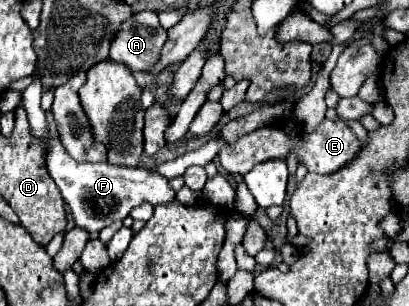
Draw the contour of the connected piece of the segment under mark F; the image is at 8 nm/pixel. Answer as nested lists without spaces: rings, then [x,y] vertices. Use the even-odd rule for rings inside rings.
[[[32,81],[22,93],[18,107],[24,107],[30,123],[30,133],[36,139],[42,139],[48,143],[46,147],[46,169],[54,183],[58,185],[64,203],[68,203],[72,219],[76,227],[88,231],[88,233],[100,233],[104,227],[112,225],[112,221],[122,221],[128,217],[128,213],[140,205],[140,201],[152,201],[152,205],[164,205],[176,197],[176,193],[170,189],[168,179],[142,167],[124,167],[124,165],[110,165],[110,163],[76,163],[66,149],[60,145],[60,141],[50,133],[46,113],[40,107],[40,95],[42,85],[40,81]]]

